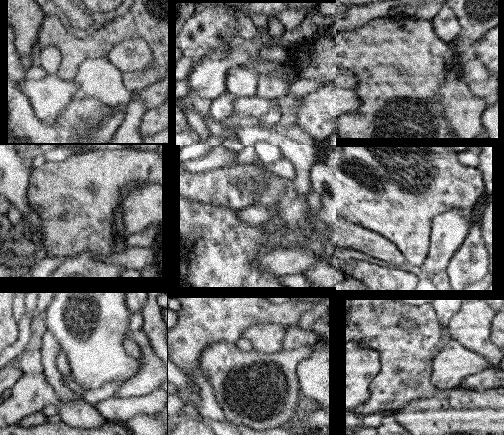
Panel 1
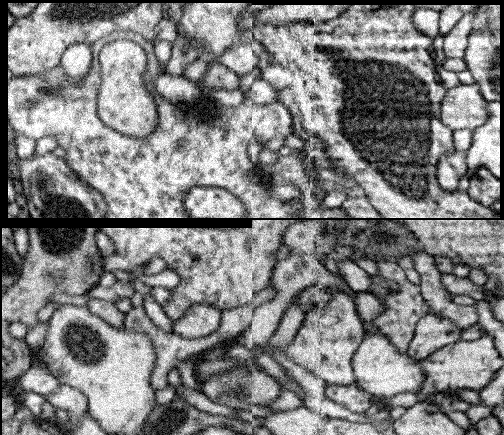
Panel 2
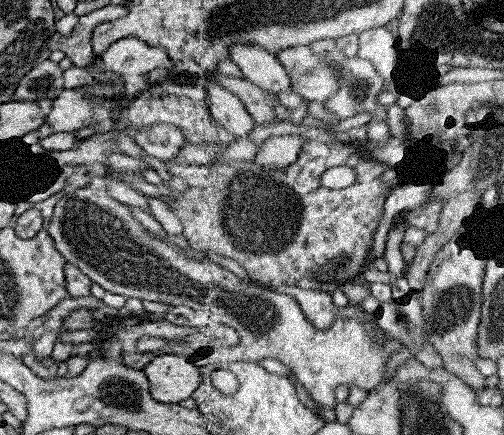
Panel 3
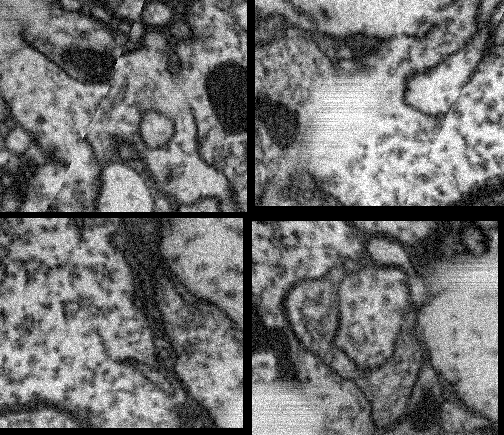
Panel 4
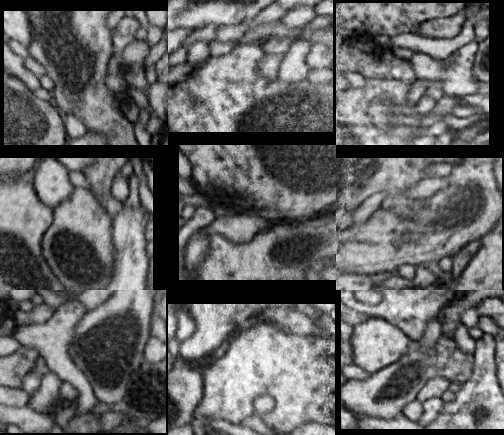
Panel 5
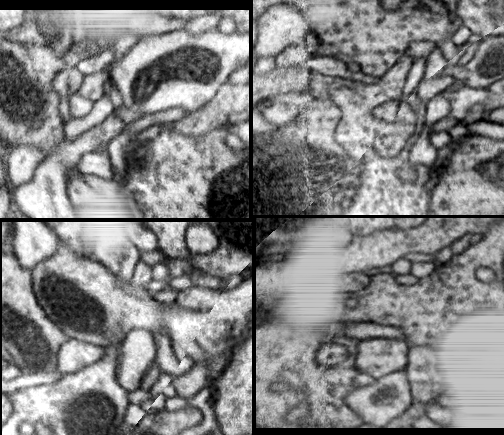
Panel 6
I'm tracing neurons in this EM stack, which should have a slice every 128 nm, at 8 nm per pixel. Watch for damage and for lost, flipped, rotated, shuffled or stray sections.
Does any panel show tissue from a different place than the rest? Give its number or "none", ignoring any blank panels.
4

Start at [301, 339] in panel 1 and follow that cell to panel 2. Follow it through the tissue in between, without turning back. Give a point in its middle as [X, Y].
[317, 296]

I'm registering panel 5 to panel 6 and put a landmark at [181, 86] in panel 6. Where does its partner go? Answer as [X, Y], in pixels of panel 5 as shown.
[219, 13]

